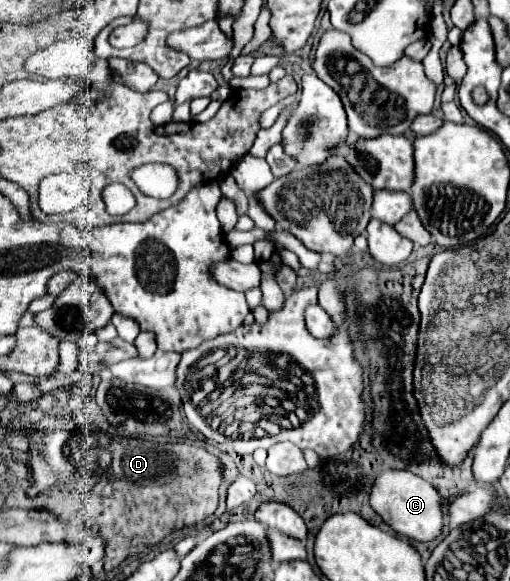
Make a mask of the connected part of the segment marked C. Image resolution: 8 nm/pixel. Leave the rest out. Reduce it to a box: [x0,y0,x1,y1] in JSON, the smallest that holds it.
[371,471,443,541]

